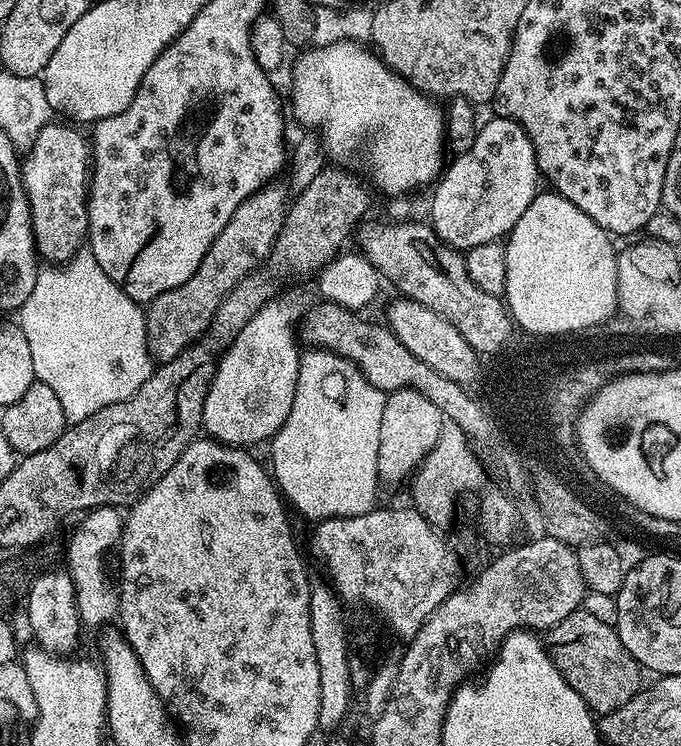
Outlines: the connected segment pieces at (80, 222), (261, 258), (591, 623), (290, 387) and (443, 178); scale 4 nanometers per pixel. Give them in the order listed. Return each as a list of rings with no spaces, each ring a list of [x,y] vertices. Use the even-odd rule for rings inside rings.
[[[50,122],[38,134],[38,138],[27,149],[20,166],[20,176],[24,179],[24,192],[28,195],[32,236],[36,239],[36,250],[53,265],[68,263],[77,252],[85,247],[88,238],[88,186],[92,167],[92,149],[87,135],[79,132],[79,127],[68,122]]]
[[[273,182],[246,198],[246,202],[234,210],[222,234],[210,242],[210,250],[206,250],[206,258],[202,258],[198,270],[194,270],[182,286],[166,290],[166,294],[158,294],[158,298],[147,305],[144,321],[148,331],[148,353],[153,361],[169,364],[183,348],[193,347],[207,333],[218,306],[222,306],[222,298],[226,298],[231,288],[257,271],[271,256],[290,203],[289,189],[278,185]]]
[[[575,612],[562,618],[562,622],[558,622],[553,628],[547,629],[546,647],[549,658],[562,678],[566,678],[566,682],[570,682],[574,690],[578,690],[578,694],[597,717],[626,706],[626,702],[630,702],[630,698],[634,698],[642,690],[640,664],[630,654],[630,650],[622,646],[622,638],[615,627],[592,612]]]
[[[277,294],[264,303],[262,310],[258,310],[258,314],[254,314],[254,318],[250,318],[250,322],[242,326],[238,338],[234,338],[232,345],[224,349],[216,361],[216,373],[210,382],[210,390],[206,394],[202,410],[202,428],[211,439],[219,444],[232,444],[235,448],[248,448],[253,446],[252,444],[262,443],[263,440],[264,443],[271,441],[277,430],[286,422],[290,406],[294,406],[294,390],[298,386],[302,348],[294,327],[301,314],[302,307],[300,308],[298,297]]]
[[[505,116],[483,121],[475,136],[474,145],[465,154],[453,157],[437,179],[430,206],[430,226],[444,244],[459,252],[468,251],[485,242],[503,239],[539,193],[538,182],[540,183],[540,175],[536,151],[524,127],[513,118]]]

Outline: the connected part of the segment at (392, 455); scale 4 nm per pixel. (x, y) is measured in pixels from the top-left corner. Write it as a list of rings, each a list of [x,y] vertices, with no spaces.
[[[403,388],[385,395],[382,430],[378,434],[378,474],[385,485],[403,485],[412,476],[434,448],[445,419],[438,406],[426,398],[426,394],[413,388]]]

